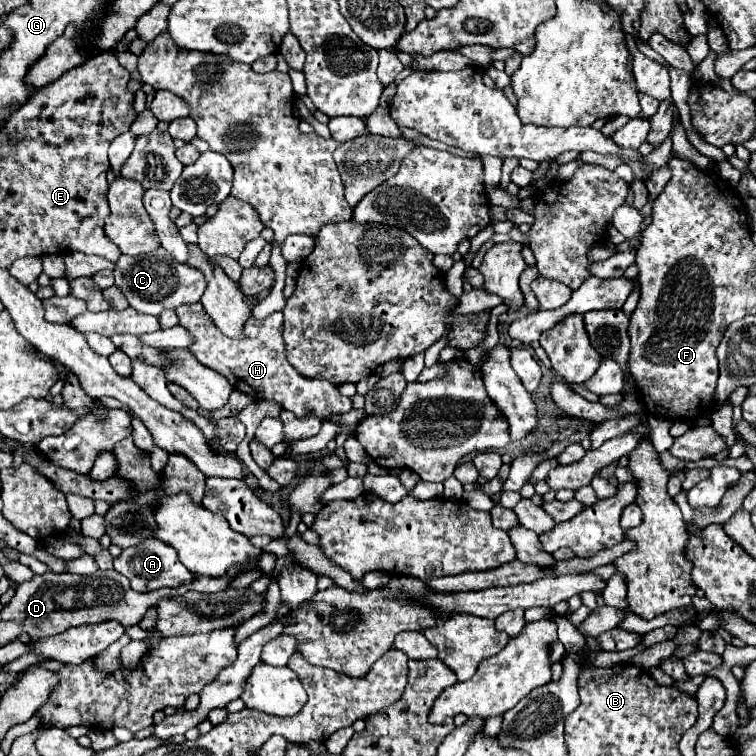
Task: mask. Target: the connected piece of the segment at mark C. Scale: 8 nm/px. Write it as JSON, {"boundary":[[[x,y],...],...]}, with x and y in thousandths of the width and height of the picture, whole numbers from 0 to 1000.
{"boundary":[[[208,329],[200,340],[157,340],[152,356],[152,377],[163,385],[171,403],[184,414],[210,417],[216,409],[234,409],[237,403],[253,403],[266,396],[274,382],[269,361],[250,351],[231,351],[218,329]]]}

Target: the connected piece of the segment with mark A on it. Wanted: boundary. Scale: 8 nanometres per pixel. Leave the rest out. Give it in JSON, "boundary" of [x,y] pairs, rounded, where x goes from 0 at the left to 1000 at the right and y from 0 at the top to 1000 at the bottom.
{"boundary":[[[192,713],[179,724],[163,726],[160,734],[152,739],[152,755],[165,761],[179,782],[192,782],[192,784],[213,776],[231,776],[255,763],[255,758],[237,742],[234,731],[224,721],[216,721],[208,713]]]}

